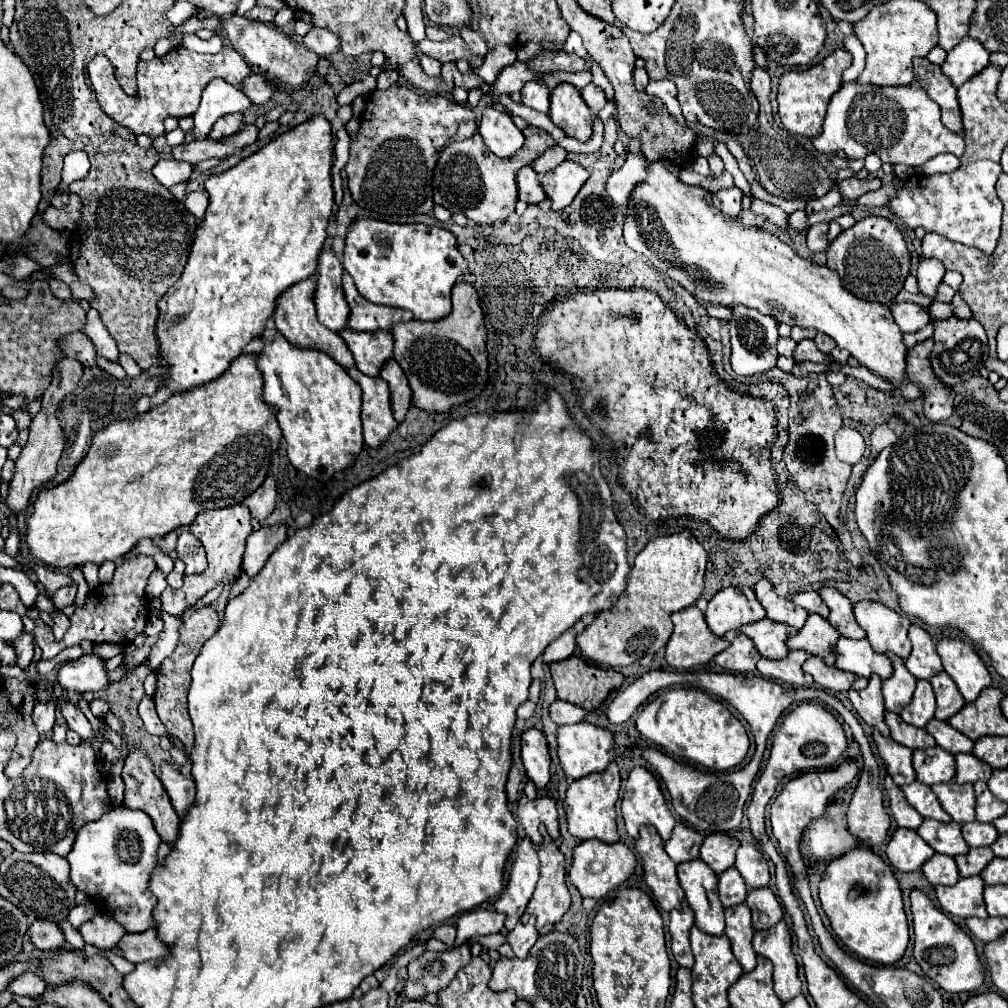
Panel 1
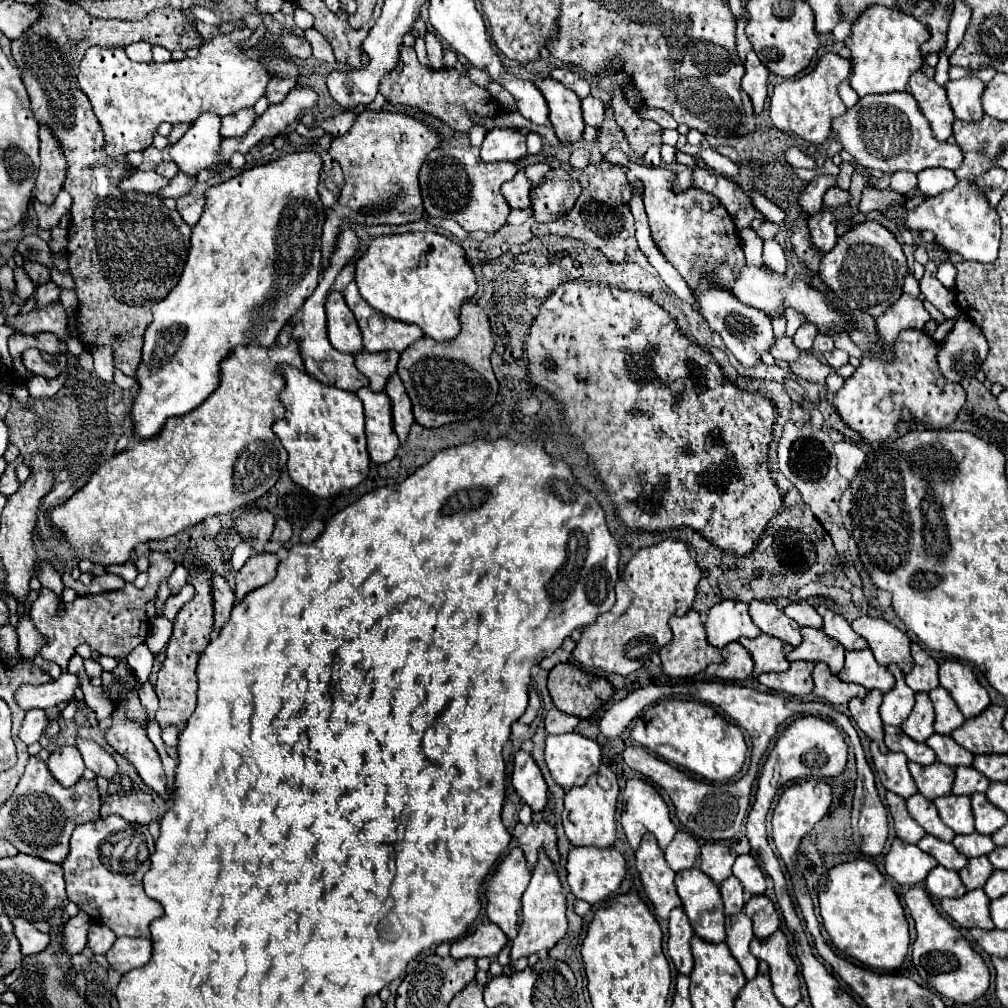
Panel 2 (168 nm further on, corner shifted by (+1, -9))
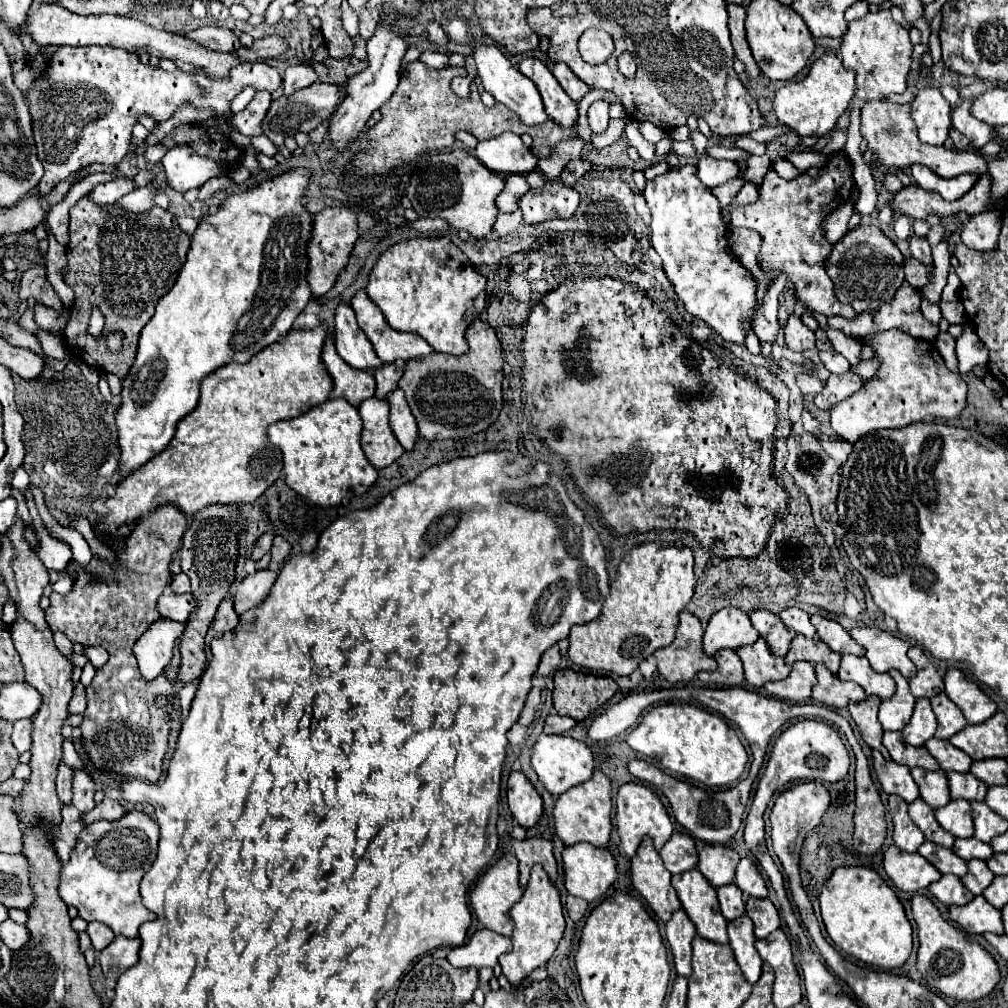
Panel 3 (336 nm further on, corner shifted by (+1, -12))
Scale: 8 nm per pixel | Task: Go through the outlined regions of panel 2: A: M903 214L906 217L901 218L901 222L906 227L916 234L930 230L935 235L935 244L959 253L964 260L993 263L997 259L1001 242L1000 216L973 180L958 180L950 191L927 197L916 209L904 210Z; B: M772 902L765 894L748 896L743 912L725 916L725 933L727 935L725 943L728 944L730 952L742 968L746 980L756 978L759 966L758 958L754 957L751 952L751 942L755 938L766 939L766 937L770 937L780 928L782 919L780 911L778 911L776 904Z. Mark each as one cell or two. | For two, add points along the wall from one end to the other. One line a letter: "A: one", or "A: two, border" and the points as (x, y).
A: one
B: two, border (743, 911), (752, 922), (752, 932), (755, 937)

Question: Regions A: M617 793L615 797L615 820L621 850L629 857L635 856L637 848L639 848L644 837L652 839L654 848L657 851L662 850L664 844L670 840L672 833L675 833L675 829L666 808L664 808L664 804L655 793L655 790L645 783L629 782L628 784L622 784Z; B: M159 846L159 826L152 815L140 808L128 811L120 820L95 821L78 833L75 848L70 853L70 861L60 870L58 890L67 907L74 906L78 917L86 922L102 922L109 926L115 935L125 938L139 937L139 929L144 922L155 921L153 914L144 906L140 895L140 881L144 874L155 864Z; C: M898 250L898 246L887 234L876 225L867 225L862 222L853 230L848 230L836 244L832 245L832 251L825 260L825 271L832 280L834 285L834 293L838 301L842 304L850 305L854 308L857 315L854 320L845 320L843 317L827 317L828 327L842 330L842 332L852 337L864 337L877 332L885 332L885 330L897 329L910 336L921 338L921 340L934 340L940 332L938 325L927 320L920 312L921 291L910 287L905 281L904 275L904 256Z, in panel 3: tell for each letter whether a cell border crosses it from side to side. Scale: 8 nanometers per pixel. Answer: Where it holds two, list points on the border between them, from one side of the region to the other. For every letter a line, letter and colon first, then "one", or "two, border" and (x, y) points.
A: one
B: one
C: two, border (904, 280), (888, 302), (881, 305), (875, 311), (857, 313)

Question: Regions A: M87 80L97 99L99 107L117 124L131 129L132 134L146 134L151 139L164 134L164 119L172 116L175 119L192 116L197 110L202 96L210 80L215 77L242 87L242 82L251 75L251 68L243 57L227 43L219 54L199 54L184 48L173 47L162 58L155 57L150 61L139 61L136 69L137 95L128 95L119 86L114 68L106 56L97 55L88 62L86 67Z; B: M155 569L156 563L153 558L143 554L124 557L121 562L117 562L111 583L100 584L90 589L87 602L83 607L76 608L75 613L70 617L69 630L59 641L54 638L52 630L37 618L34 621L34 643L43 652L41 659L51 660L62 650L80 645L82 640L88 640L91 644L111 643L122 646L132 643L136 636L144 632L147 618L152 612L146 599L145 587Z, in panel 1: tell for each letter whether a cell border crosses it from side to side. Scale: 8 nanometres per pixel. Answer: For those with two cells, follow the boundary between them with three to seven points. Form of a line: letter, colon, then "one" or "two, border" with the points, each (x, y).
A: one
B: one

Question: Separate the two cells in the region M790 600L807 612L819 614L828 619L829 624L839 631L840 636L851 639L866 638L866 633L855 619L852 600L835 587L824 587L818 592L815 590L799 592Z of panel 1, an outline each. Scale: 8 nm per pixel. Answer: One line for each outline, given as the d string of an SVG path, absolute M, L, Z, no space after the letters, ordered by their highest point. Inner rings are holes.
M835 587L821 588L818 594L829 608L829 624L839 631L840 636L851 639L866 638L866 633L855 619L852 600Z
M815 590L799 592L794 594L790 600L796 606L801 606L801 608L807 610L807 612L819 614L819 616L828 619L830 613L829 608L827 604L823 603L821 596Z

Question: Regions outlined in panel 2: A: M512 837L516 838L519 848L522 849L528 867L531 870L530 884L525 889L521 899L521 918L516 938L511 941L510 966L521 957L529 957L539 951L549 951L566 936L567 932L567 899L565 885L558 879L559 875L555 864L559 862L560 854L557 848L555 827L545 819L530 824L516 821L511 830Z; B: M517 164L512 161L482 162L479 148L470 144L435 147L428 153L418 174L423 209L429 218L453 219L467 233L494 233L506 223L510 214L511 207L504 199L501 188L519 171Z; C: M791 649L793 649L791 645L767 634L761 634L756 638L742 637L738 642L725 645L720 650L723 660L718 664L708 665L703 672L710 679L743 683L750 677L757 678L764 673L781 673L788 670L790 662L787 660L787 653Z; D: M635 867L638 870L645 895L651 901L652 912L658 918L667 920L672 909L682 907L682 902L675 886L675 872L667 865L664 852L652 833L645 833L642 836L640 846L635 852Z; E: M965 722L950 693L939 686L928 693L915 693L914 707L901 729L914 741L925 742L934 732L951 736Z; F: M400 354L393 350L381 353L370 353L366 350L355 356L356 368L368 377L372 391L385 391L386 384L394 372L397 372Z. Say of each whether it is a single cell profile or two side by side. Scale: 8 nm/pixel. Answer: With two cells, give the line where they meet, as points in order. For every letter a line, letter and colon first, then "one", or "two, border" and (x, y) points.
A: two, border (554, 864), (541, 849), (537, 853), (536, 862), (532, 870)
B: one
C: two, border (736, 642), (747, 651), (752, 659), (752, 676)
D: one
E: two, border (928, 693), (933, 706), (933, 728), (935, 731)
F: one

